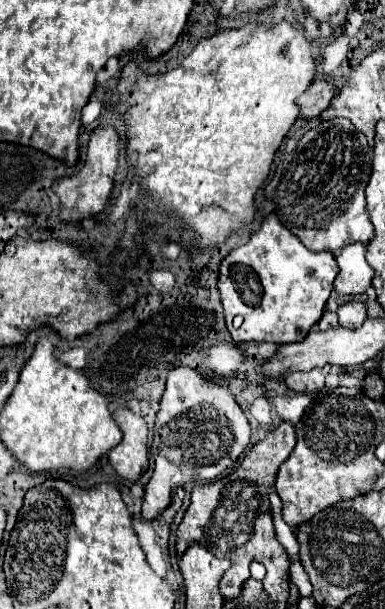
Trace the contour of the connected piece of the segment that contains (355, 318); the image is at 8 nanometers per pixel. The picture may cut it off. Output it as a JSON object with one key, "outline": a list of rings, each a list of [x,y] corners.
{"outline":[[[347,302],[337,310],[339,324],[345,328],[357,328],[367,320],[367,308],[363,302]]]}

